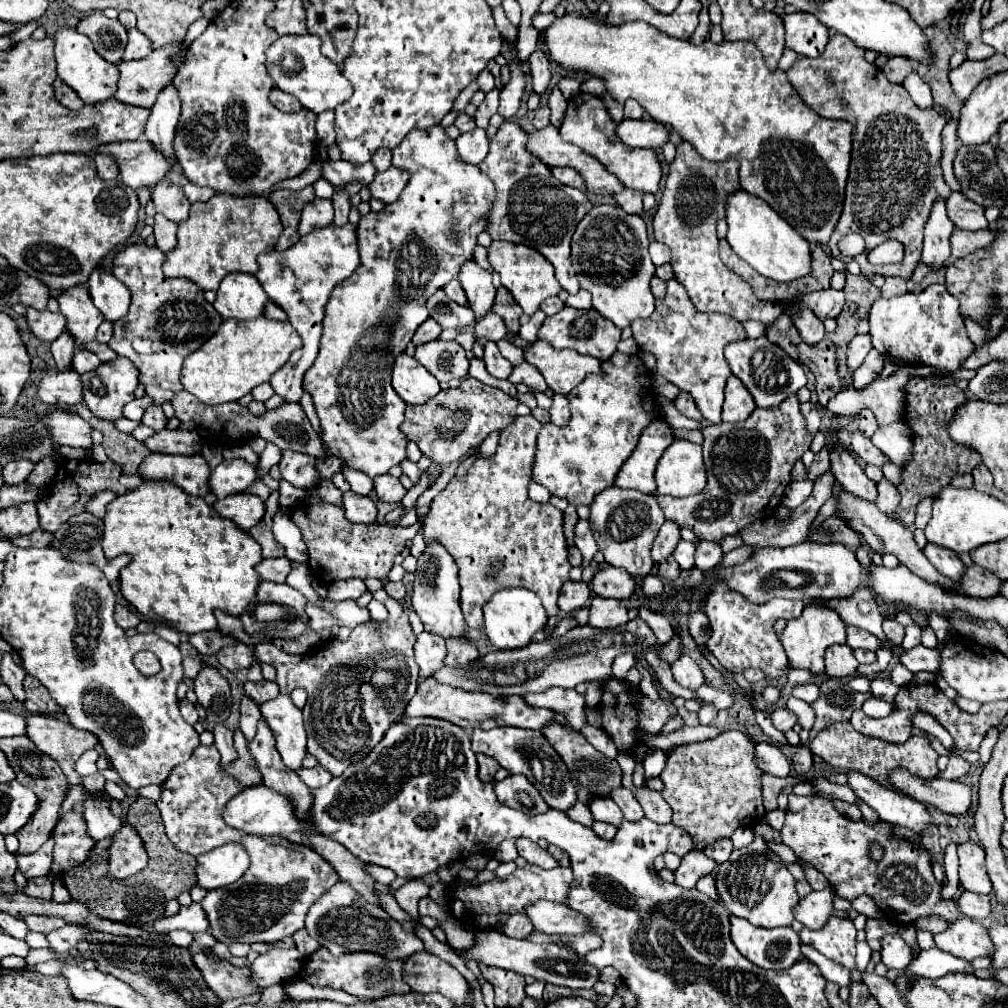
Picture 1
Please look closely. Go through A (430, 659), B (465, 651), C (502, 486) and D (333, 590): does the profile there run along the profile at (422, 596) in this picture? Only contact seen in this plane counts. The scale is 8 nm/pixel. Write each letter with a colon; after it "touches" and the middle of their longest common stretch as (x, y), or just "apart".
A: touches (435, 633)
B: touches (455, 637)
C: touches (457, 576)
D: apart

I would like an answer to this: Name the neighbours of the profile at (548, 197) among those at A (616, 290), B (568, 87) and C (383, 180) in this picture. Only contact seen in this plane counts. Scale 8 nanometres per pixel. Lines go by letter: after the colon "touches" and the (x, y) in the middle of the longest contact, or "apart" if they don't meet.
A: touches (571, 258)
B: apart
C: apart

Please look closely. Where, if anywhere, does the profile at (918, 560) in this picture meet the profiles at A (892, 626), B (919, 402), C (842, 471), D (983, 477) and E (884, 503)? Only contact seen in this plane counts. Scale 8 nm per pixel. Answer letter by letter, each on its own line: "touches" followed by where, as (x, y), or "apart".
A: apart
B: touches (902, 522)
C: touches (858, 496)
D: apart
E: touches (882, 511)

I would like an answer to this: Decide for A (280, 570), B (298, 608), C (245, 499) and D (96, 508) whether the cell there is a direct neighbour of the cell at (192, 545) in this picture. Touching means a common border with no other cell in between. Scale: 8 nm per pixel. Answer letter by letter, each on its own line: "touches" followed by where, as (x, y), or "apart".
A: touches (256, 570)
B: touches (256, 591)
C: touches (226, 518)
D: touches (108, 504)

